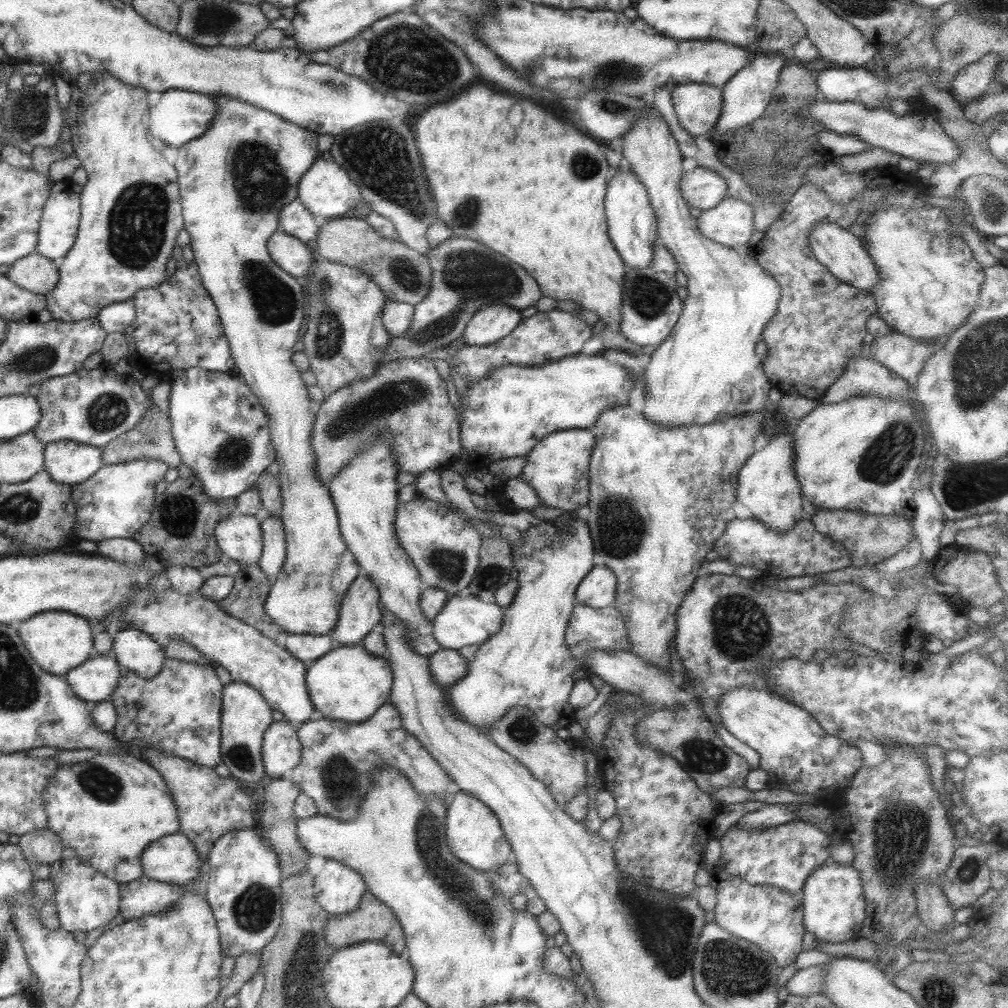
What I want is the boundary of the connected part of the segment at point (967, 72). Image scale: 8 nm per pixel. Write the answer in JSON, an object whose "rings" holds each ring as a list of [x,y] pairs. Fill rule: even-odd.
{"rings":[[[993,53],[984,54],[979,60],[966,64],[951,79],[950,94],[961,105],[965,106],[980,96],[992,78],[998,59],[1003,57]]]}

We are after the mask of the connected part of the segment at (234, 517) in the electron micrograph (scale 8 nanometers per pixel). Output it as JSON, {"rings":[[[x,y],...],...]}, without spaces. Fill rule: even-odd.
{"rings":[[[232,513],[216,523],[213,536],[220,553],[240,564],[256,562],[262,549],[259,516]]]}

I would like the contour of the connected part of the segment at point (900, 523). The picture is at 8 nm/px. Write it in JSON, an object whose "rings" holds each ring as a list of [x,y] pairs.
{"rings":[[[816,511],[810,521],[819,534],[841,545],[850,556],[850,566],[859,568],[884,561],[899,552],[909,541],[909,520],[901,515],[867,515],[859,511]]]}

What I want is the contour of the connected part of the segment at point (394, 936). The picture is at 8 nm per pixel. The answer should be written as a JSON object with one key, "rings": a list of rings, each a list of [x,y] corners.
{"rings":[[[365,891],[357,908],[343,916],[331,916],[325,922],[323,928],[323,938],[331,950],[363,942],[363,940],[377,940],[377,942],[390,948],[394,954],[404,954],[404,936],[397,919],[392,914],[392,910],[387,908],[382,902],[379,902],[369,891]]]}

